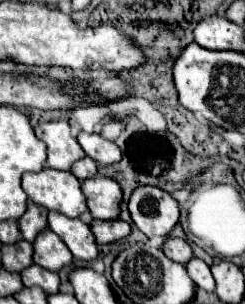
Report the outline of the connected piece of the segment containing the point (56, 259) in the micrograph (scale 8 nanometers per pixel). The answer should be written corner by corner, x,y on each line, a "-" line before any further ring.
43,229
33,241
33,261
49,271
59,271
71,259
71,251
51,229

